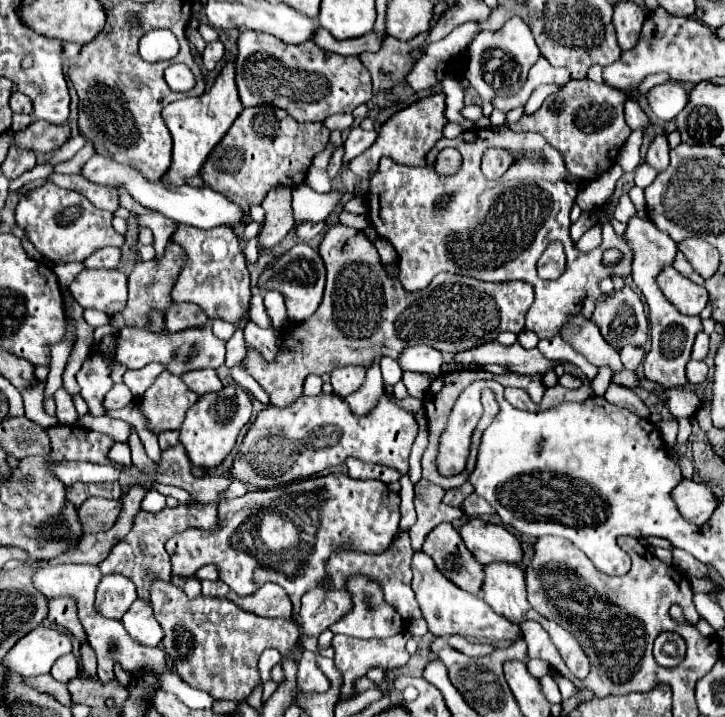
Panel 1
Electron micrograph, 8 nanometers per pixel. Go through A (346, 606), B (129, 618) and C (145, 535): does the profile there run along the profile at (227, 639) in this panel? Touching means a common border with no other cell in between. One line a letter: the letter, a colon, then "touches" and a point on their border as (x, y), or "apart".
A: touches (298, 637)
B: touches (157, 622)
C: touches (152, 587)

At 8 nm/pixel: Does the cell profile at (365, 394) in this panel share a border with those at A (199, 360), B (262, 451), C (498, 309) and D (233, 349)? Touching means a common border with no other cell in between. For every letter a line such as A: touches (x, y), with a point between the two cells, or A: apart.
A: apart
B: touches (366, 413)
C: touches (372, 361)
D: apart

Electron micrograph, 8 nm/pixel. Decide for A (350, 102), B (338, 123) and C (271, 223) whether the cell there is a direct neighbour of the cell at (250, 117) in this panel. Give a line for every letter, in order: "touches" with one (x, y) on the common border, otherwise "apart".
A: touches (285, 111)
B: touches (326, 127)
C: touches (274, 187)

